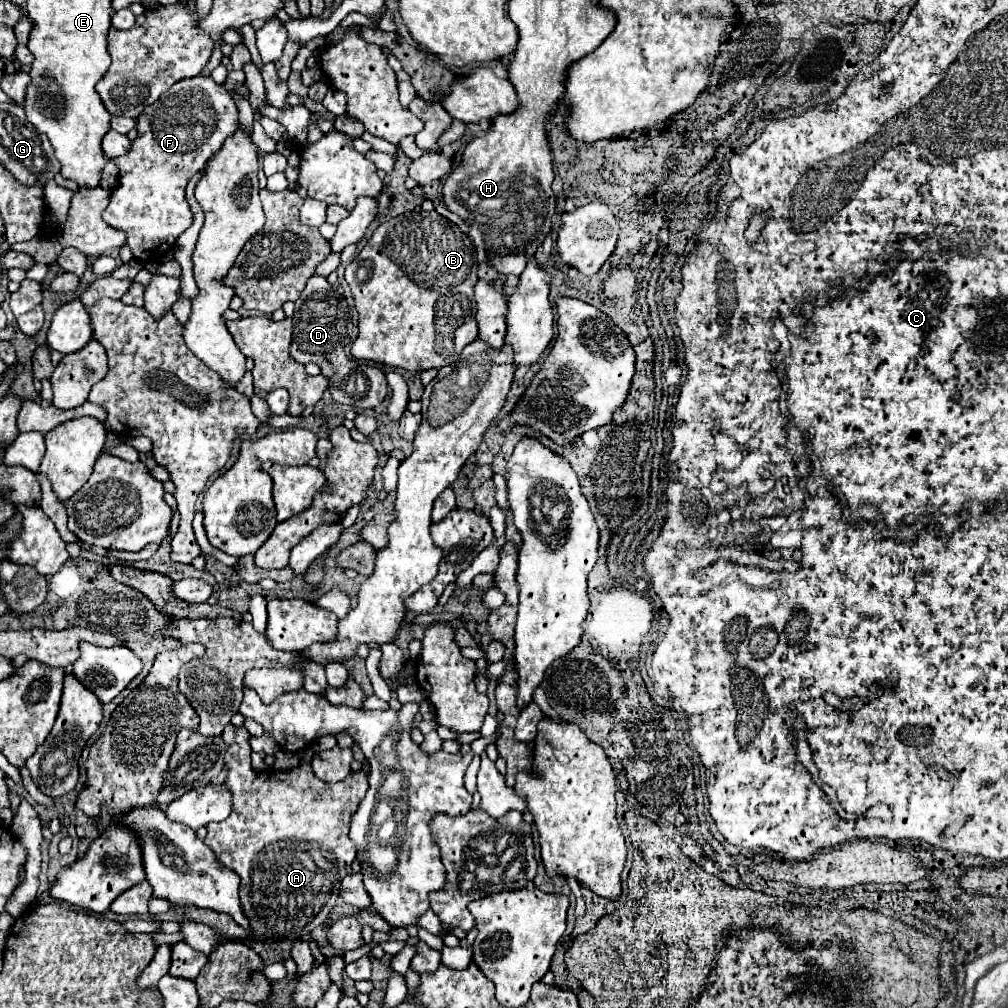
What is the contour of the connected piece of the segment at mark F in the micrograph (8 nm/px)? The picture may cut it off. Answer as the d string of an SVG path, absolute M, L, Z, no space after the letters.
M212 78L180 80L164 96L136 118L138 136L120 158L109 159L120 170L118 186L102 218L112 228L126 232L128 248L140 262L158 262L172 250L176 238L192 224L192 212L184 196L188 180L212 158L232 132L238 110L224 86Z

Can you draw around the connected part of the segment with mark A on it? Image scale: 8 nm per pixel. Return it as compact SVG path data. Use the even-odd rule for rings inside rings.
M228 724L222 736L228 742L228 756L224 758L228 768L226 784L234 794L234 804L232 804L232 814L224 822L208 824L208 834L204 842L214 850L214 854L226 868L238 872L238 876L242 878L240 900L252 924L252 932L240 928L230 916L224 914L200 912L200 908L184 908L182 912L196 922L204 922L216 928L216 932L220 932L224 938L244 936L244 938L258 938L262 942L282 942L282 940L294 942L298 938L306 938L314 928L324 924L328 912L332 910L336 898L340 896L342 878L352 874L356 844L348 838L348 830L350 830L350 818L358 810L358 804L364 798L364 792L368 790L368 774L364 770L350 772L350 776L346 776L342 782L330 784L316 778L310 764L304 762L290 772L272 772L270 776L266 774L264 778L264 774L254 772L250 766L248 730L234 728L232 724ZM316 844L320 846L320 852L310 852L310 848L304 848Z

